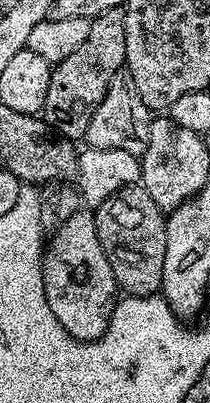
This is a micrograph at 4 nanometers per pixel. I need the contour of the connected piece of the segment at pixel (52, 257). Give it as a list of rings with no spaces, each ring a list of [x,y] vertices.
[[[79,209],[51,231],[42,254],[42,280],[44,301],[62,328],[80,342],[94,342],[108,330],[117,303],[118,287],[110,260],[98,240],[96,219],[86,210]]]

